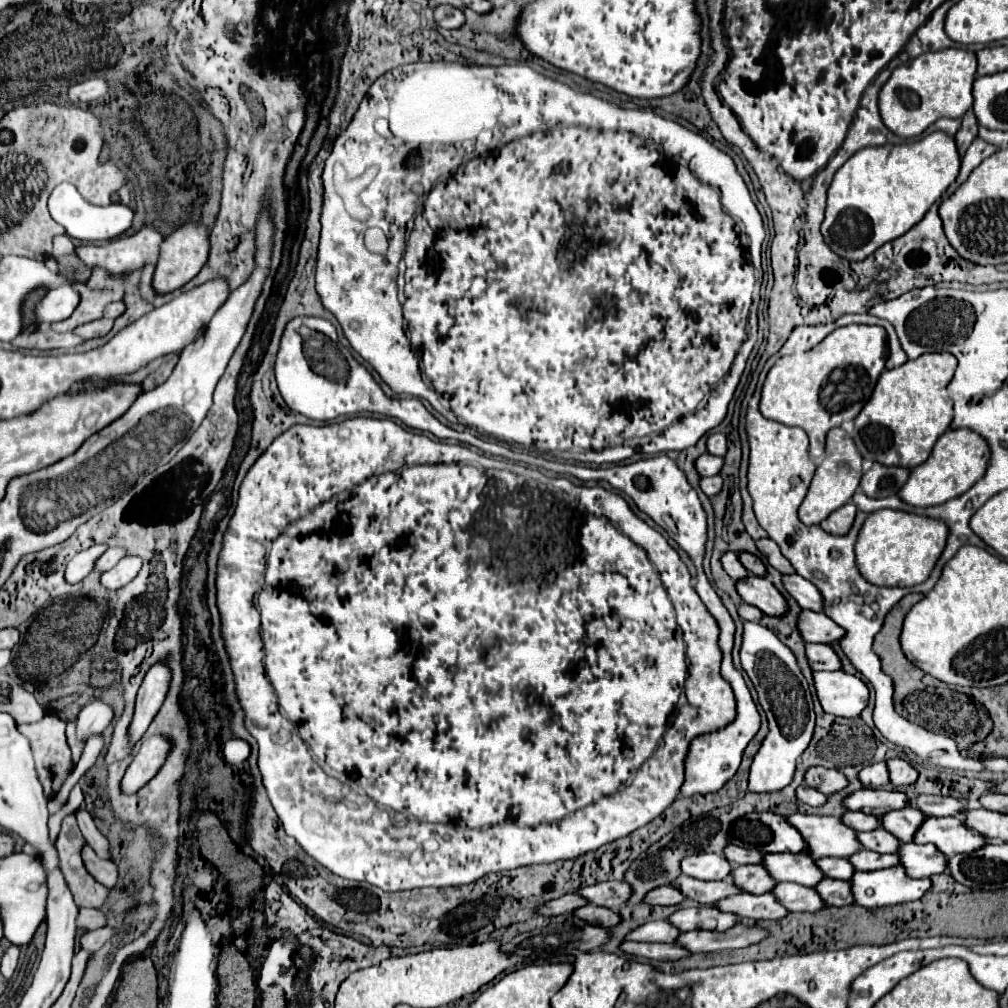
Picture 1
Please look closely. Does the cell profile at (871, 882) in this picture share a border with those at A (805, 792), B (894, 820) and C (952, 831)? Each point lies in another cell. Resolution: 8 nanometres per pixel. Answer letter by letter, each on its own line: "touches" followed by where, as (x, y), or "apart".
A: apart
B: apart
C: apart

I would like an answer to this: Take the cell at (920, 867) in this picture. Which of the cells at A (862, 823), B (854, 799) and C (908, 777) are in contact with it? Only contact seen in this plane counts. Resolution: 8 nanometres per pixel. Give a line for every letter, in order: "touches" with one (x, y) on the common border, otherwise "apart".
A: apart
B: apart
C: apart

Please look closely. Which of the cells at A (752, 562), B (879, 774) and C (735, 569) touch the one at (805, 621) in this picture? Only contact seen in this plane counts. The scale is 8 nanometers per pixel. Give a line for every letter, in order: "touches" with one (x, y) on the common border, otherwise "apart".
A: apart
B: apart
C: apart

